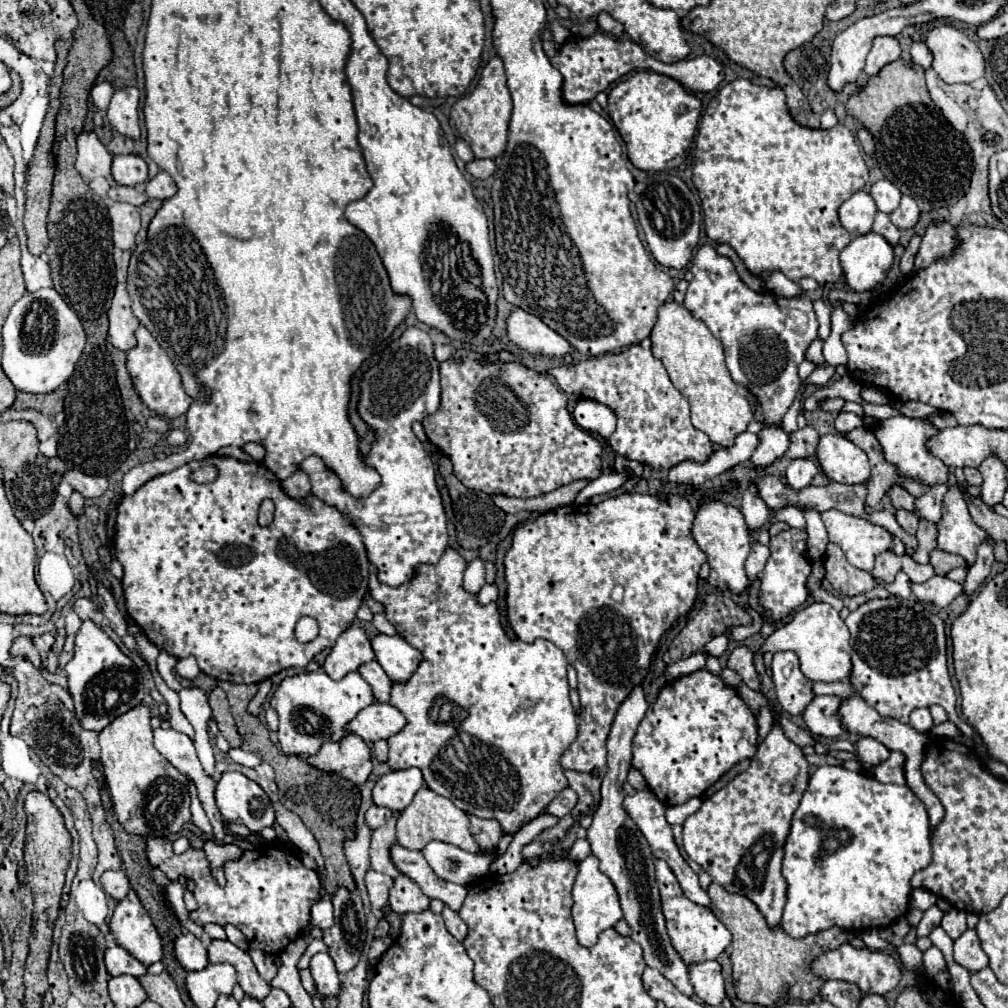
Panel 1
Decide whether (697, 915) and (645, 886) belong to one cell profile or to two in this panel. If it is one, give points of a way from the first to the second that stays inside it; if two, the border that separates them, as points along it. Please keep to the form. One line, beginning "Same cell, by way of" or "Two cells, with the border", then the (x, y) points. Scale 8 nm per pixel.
Two cells, with the border (655, 859), (655, 873), (669, 939), (672, 941), (672, 946), (676, 949), (676, 952), (680, 954), (681, 959), (684, 959), (687, 965)

